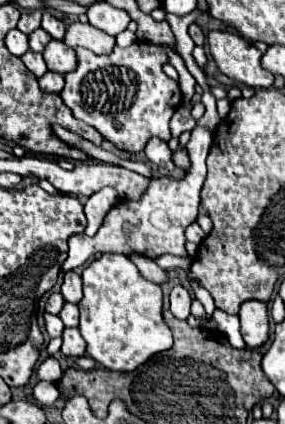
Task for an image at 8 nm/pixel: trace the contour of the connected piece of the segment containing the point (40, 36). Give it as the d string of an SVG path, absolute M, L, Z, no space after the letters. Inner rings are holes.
M42 28L34 30L28 38L30 38L30 50L32 50L32 52L42 52L42 50L46 48L46 44L52 40L52 38L48 36L48 32L44 32Z

